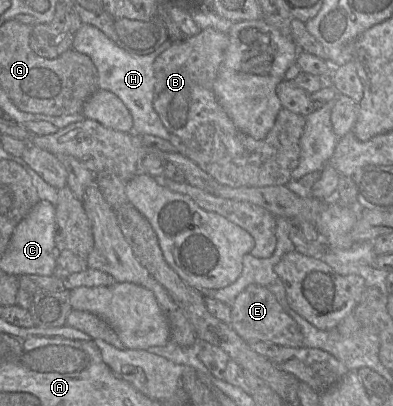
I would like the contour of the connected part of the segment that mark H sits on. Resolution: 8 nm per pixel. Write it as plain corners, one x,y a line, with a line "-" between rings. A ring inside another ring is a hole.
83,24
76,32
72,48
89,56
98,71
98,89
110,91
117,95
129,109
133,118
133,132
137,135
153,135
170,140
169,133
153,107
155,74
153,63
155,59
176,42
166,40
154,52
148,55
129,53
115,44
97,27

